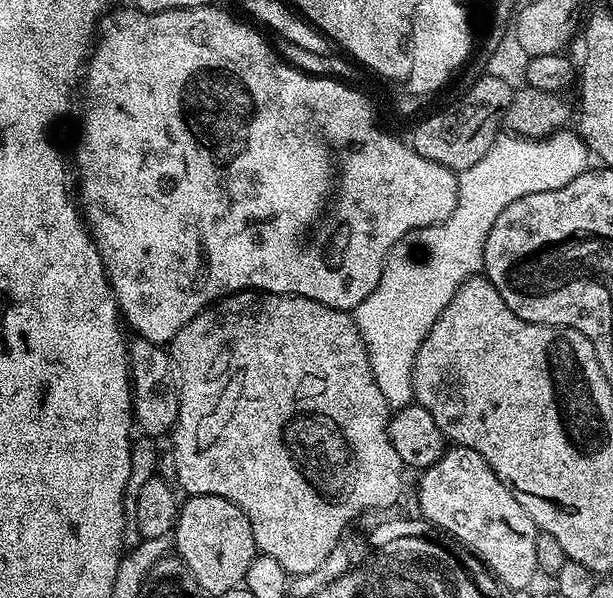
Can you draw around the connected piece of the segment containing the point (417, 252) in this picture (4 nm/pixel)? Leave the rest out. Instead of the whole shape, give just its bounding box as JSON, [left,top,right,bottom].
[354,130,590,409]

